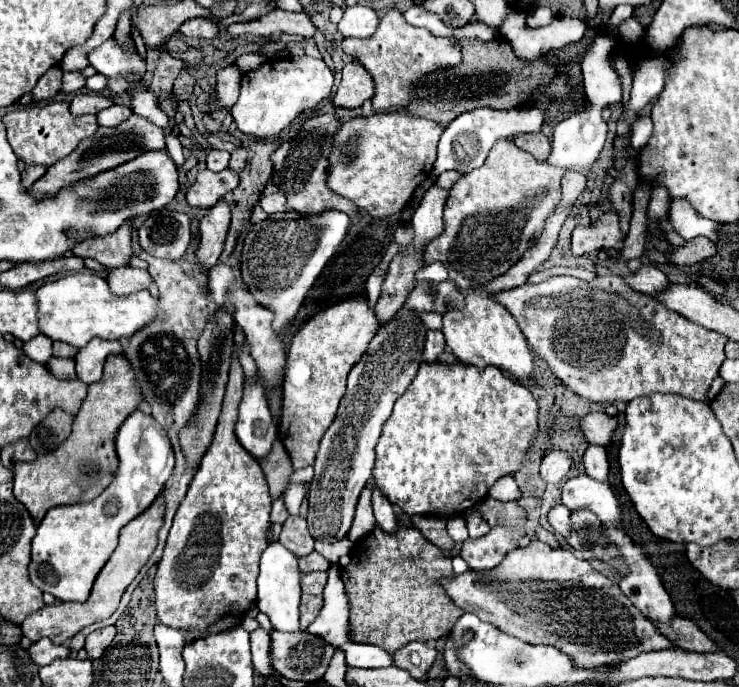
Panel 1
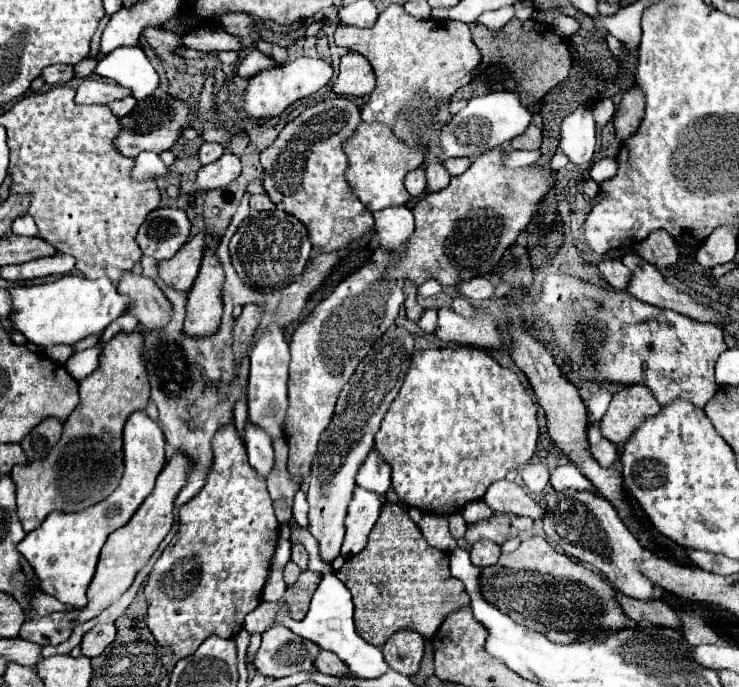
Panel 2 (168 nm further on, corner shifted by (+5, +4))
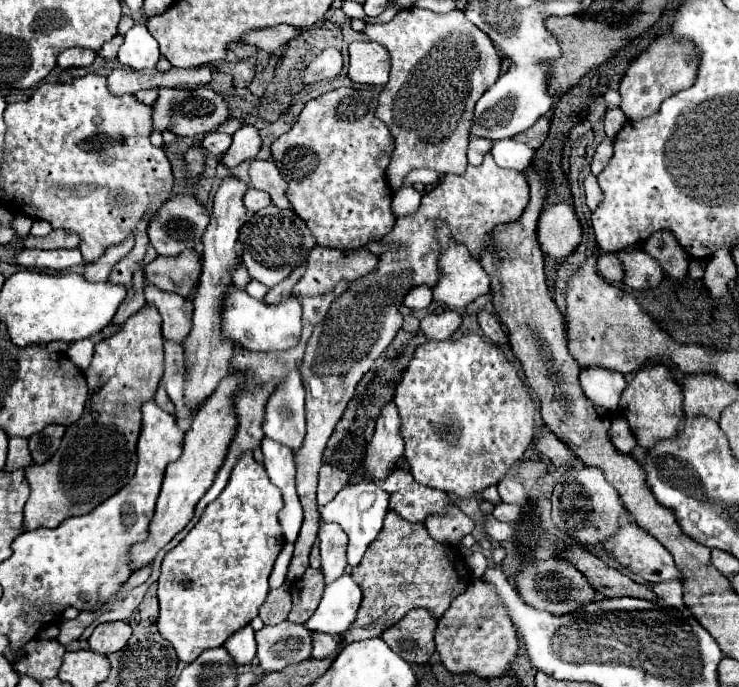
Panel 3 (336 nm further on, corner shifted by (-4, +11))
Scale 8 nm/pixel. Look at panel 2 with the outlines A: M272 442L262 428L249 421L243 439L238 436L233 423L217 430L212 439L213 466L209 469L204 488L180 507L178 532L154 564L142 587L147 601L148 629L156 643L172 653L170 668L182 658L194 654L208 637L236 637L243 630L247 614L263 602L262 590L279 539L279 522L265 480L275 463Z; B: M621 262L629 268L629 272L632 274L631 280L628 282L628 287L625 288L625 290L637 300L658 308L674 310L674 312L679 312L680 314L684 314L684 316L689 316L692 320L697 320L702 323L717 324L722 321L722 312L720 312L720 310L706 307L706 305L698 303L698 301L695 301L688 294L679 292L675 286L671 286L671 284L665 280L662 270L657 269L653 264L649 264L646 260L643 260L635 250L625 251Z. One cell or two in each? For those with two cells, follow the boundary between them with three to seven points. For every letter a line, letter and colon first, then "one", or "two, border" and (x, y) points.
A: two, border (243, 439), (242, 442), (249, 464), (264, 478)
B: one

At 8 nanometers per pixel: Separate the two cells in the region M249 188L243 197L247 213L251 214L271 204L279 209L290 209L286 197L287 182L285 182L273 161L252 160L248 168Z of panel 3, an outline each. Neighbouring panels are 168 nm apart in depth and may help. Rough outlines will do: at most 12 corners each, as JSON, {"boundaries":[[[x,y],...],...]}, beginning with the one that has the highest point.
{"boundaries":[[[271,159],[250,161],[250,188],[269,193],[279,209],[291,208],[287,182]],[[250,187],[243,197],[247,213],[272,204],[269,193]]]}

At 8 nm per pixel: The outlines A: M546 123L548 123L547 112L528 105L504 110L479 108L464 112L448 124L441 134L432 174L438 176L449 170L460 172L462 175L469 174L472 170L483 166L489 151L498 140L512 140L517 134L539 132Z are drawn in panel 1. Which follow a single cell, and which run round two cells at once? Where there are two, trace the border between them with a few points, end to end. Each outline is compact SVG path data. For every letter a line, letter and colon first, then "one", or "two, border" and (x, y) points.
A: one

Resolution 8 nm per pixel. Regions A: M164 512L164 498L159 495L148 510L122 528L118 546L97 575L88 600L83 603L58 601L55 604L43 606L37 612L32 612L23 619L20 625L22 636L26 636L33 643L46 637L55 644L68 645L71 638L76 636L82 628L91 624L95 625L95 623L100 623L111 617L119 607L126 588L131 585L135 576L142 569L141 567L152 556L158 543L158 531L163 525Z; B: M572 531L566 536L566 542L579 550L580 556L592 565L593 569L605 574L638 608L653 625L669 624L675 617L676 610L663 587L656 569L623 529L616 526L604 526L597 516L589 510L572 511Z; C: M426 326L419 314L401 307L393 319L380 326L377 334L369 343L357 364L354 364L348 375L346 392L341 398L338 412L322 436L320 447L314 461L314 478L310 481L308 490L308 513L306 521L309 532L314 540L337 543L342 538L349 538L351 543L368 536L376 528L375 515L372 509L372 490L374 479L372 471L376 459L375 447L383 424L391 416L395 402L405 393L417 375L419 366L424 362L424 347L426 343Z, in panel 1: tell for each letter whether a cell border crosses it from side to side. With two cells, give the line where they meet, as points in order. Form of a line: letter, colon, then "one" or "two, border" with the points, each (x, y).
A: one
B: one
C: two, border (371, 479), (362, 487), (358, 495), (353, 518), (346, 536)

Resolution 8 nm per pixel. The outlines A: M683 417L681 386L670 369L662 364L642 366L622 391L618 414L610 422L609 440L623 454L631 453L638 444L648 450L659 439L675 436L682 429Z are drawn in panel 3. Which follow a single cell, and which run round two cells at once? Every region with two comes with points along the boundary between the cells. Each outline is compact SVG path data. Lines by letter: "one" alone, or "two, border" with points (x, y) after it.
A: two, border (618, 414), (625, 419), (638, 443)

